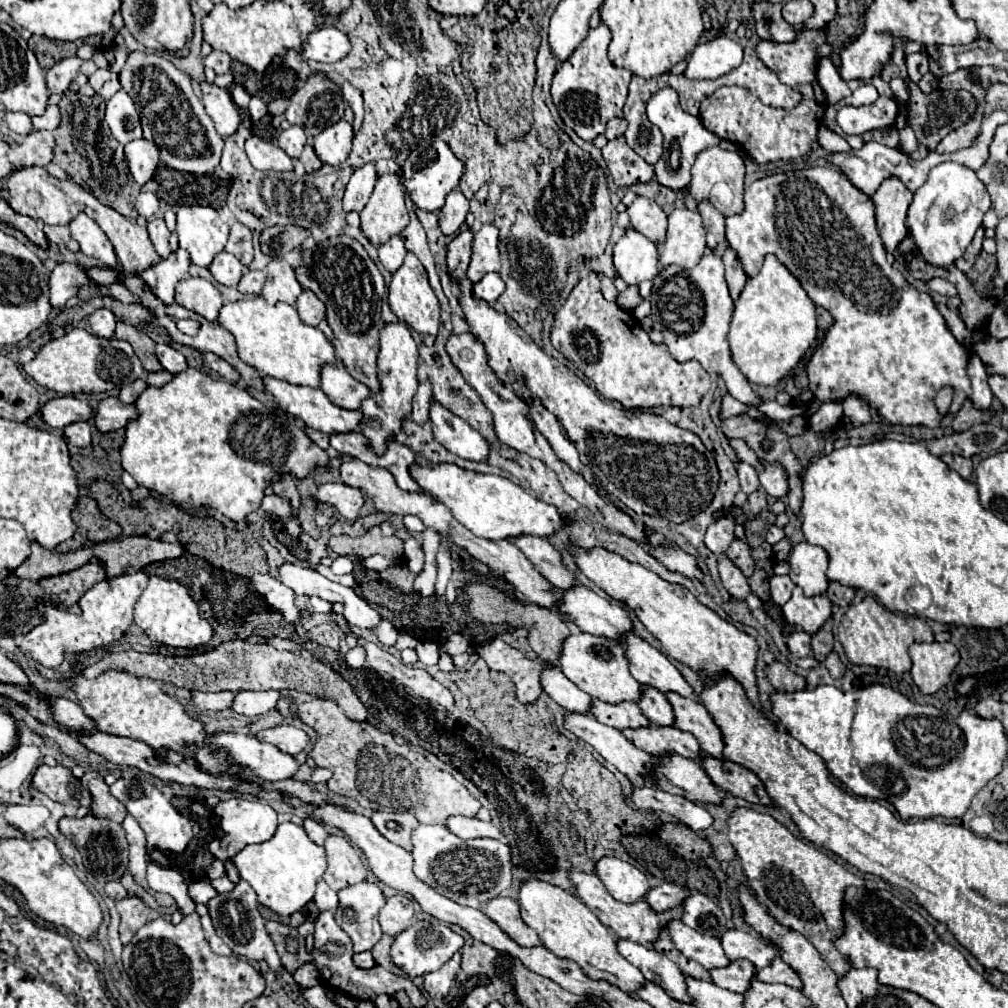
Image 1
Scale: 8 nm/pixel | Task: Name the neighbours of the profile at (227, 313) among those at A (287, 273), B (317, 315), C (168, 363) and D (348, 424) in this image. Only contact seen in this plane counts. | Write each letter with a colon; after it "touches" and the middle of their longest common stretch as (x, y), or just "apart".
A: touches (277, 302)
B: touches (302, 320)
C: apart
D: touches (290, 382)

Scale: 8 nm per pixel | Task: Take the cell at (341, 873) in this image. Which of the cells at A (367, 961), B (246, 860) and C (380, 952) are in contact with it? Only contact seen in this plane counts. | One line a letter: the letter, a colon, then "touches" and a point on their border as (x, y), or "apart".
A: apart
B: touches (325, 860)
C: apart

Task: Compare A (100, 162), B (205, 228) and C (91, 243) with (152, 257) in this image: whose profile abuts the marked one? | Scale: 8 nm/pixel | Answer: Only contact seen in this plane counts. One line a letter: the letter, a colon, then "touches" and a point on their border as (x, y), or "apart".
A: touches (105, 204)
B: apart
C: touches (104, 233)

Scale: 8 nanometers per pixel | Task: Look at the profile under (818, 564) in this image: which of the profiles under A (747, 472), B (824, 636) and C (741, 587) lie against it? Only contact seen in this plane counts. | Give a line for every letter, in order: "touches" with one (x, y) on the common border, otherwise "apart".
A: apart
B: apart
C: apart

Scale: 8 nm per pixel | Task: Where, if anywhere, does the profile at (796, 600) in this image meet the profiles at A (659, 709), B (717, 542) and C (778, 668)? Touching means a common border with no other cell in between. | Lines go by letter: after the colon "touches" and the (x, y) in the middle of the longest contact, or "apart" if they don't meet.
A: apart
B: apart
C: apart

